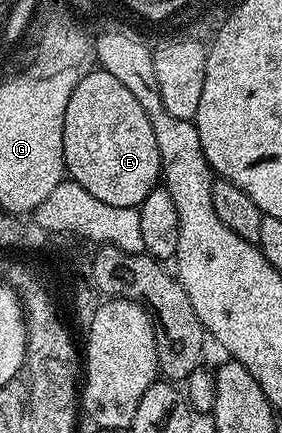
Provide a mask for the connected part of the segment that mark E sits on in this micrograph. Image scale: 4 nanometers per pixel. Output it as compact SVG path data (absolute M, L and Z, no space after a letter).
M91 70L80 77L79 84L72 90L72 98L68 98L68 110L64 110L62 157L69 179L84 186L92 198L108 202L108 206L138 208L144 198L148 198L148 194L152 194L152 190L160 184L162 159L156 146L152 122L148 122L144 106L136 102L136 94L132 94L132 90L128 90L120 78L101 70Z

